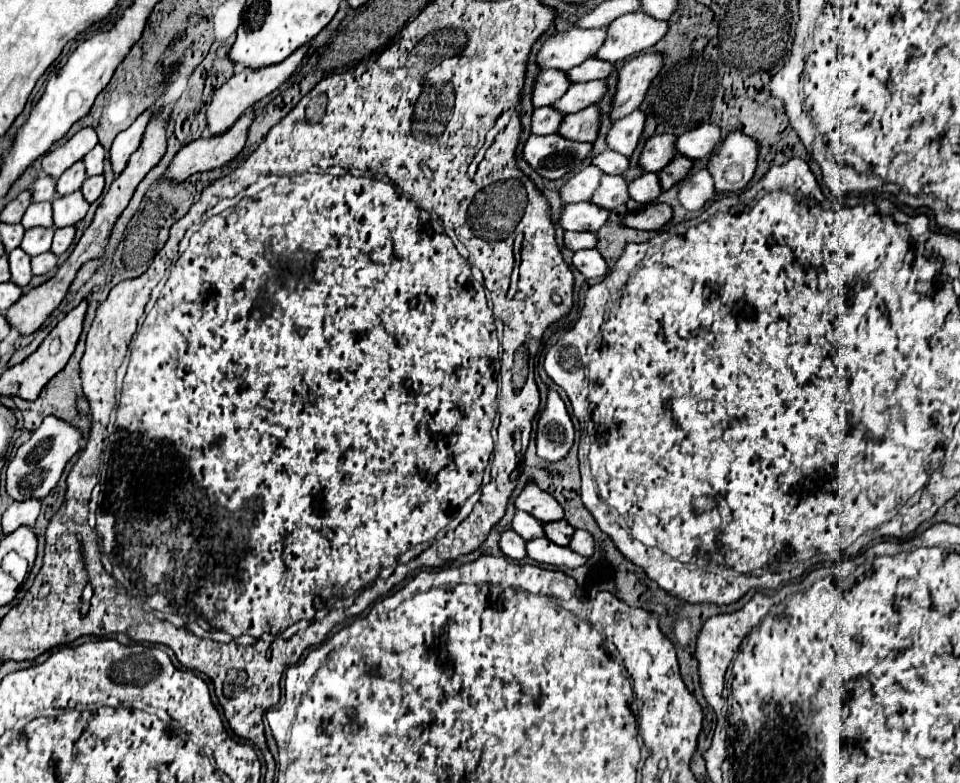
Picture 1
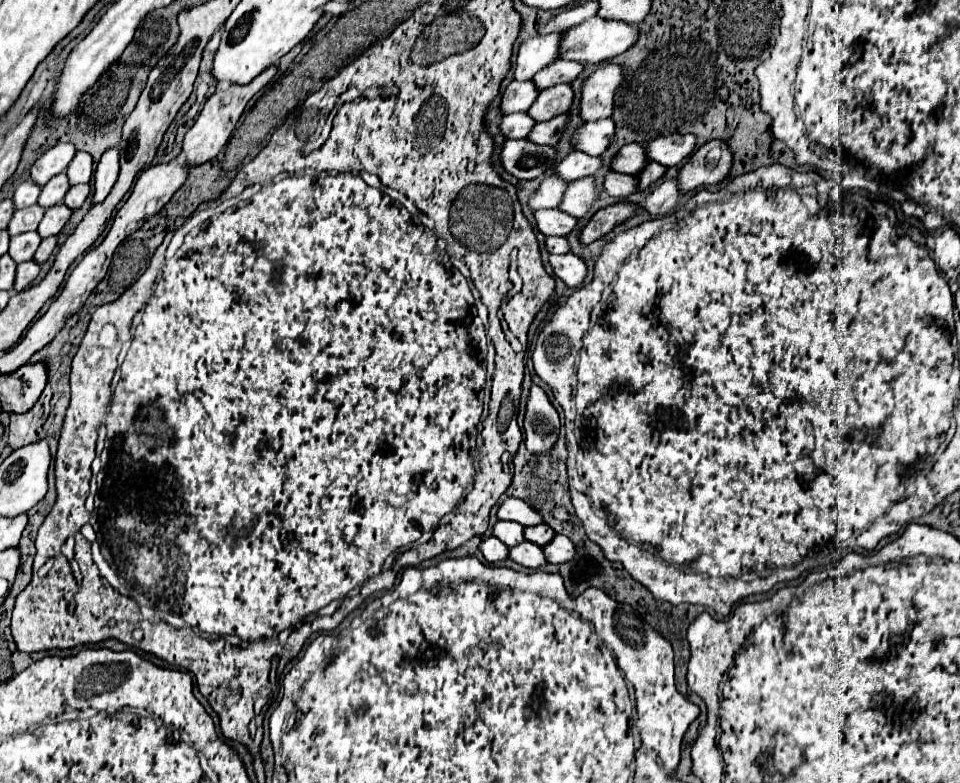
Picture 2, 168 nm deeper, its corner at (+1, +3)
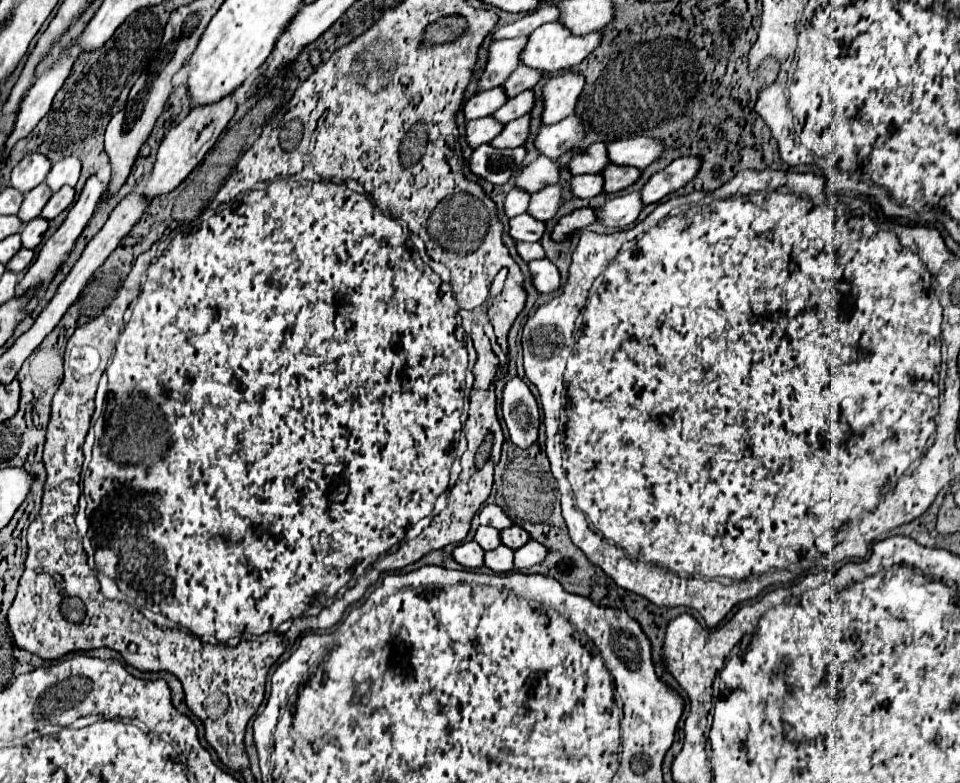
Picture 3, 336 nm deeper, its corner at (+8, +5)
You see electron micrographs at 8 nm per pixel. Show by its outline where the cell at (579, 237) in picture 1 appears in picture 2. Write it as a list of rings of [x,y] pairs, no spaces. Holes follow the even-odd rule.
[[[553,236],[553,238],[545,238],[545,250],[549,254],[565,254],[565,252],[569,252],[569,246],[567,246],[565,238]]]

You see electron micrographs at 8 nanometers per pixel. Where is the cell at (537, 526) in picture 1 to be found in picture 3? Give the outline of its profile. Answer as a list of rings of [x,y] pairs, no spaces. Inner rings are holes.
[[[478,526],[474,540],[484,548],[484,550],[494,550],[500,546],[500,538],[498,538],[500,530],[494,530],[494,526]]]

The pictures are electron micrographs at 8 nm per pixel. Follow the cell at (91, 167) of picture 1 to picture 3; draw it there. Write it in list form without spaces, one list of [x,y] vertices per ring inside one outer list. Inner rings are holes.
[[[68,156],[68,158],[62,158],[52,164],[52,170],[46,178],[46,184],[52,188],[52,192],[56,192],[64,184],[76,186],[78,176],[80,176],[80,160],[74,156]]]

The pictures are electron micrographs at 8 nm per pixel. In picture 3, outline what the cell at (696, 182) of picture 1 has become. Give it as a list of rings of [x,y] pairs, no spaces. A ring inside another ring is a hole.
[[[632,192],[632,194],[624,194],[624,196],[616,196],[608,200],[604,208],[596,208],[596,216],[604,224],[612,228],[620,228],[620,226],[632,224],[638,218],[638,214],[642,212],[642,208],[644,208],[642,194]]]

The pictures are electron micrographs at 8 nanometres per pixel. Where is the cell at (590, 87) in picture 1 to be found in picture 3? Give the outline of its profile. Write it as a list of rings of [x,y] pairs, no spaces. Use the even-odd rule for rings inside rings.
[[[526,90],[514,98],[510,98],[500,110],[494,112],[494,118],[498,118],[500,122],[510,122],[514,118],[520,118],[520,116],[526,116],[528,112],[532,112],[536,104],[536,96],[534,96],[534,90]]]

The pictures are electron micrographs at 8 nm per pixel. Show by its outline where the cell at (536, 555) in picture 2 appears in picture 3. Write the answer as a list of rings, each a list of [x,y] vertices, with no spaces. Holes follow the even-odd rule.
[[[498,546],[486,552],[486,566],[494,572],[512,572],[514,570],[514,550],[508,546]]]

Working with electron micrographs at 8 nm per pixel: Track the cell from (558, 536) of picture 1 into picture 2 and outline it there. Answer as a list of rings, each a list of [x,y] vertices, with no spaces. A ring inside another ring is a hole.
[[[547,524],[527,526],[523,532],[525,532],[523,536],[525,536],[525,540],[527,540],[527,542],[539,544],[539,546],[545,546],[545,544],[555,536],[555,532],[553,532],[553,530],[549,530],[549,526],[547,526]]]

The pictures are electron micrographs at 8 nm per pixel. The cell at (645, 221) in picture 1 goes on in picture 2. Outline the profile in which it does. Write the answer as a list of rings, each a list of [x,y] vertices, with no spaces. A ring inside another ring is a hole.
[[[625,202],[597,210],[593,218],[579,230],[579,242],[591,244],[593,240],[609,234],[617,224],[625,222],[635,212],[641,212],[641,208],[637,208],[637,204],[625,204]]]

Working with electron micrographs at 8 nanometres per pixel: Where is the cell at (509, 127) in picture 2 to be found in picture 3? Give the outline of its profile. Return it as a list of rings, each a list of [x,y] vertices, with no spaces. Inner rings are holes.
[[[486,116],[486,118],[478,118],[478,120],[470,120],[466,124],[466,138],[468,138],[468,144],[472,148],[480,146],[480,144],[488,144],[490,140],[494,140],[500,132],[502,132],[502,122],[498,122],[496,118],[492,116]]]

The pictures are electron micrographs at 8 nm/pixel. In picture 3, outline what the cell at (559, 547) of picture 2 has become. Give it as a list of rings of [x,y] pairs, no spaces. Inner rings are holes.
[[[530,540],[528,544],[524,544],[524,546],[514,554],[514,566],[516,566],[518,570],[532,568],[534,564],[540,564],[540,562],[546,558],[546,554],[548,554],[546,546],[542,546],[540,542]]]

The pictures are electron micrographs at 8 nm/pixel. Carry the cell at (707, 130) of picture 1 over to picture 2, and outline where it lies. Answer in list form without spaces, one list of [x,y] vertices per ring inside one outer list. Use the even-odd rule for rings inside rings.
[[[673,134],[673,136],[659,136],[653,142],[645,144],[647,158],[669,168],[683,162],[695,148],[695,136],[689,134]]]

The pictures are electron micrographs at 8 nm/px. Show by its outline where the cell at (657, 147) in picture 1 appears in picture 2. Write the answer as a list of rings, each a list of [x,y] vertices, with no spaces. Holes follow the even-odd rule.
[[[625,144],[617,156],[611,160],[611,170],[621,174],[637,174],[641,168],[645,168],[649,160],[645,160],[645,148],[639,144]]]

